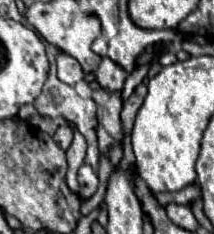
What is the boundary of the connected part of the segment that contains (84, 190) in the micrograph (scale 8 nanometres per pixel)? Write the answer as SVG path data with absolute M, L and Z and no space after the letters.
M83 164L79 168L79 196L81 200L89 200L95 192L97 192L97 186L99 186L99 178L95 174L95 170L89 166L89 164Z

